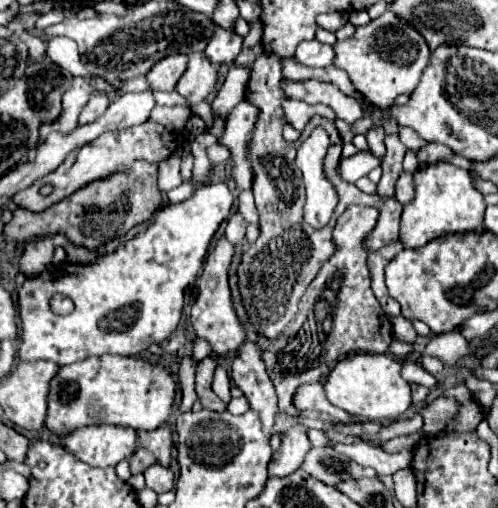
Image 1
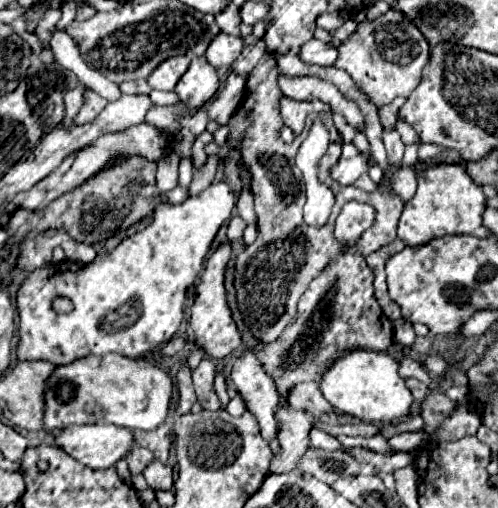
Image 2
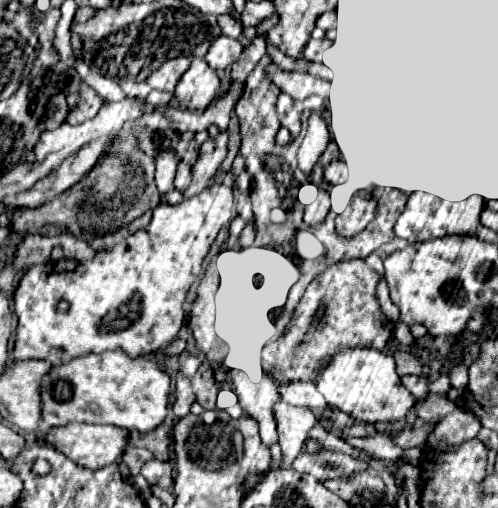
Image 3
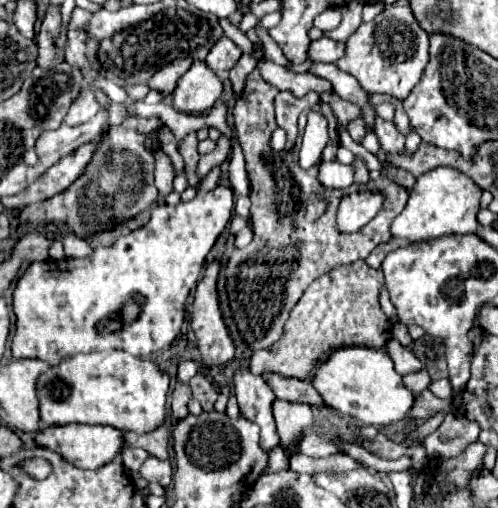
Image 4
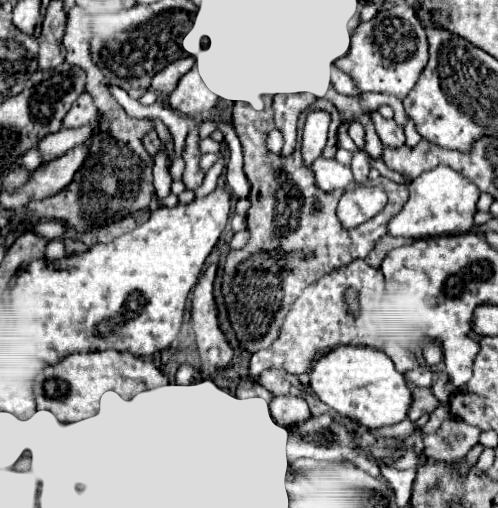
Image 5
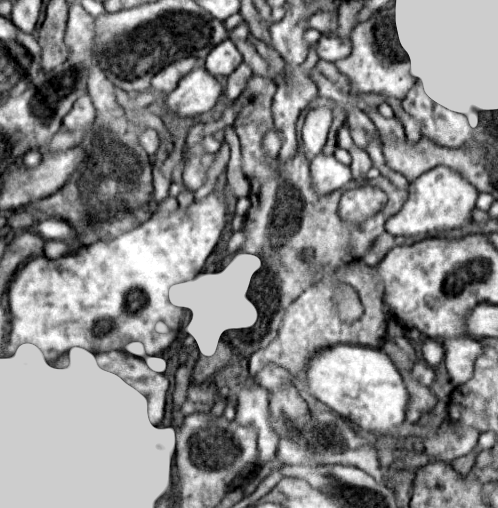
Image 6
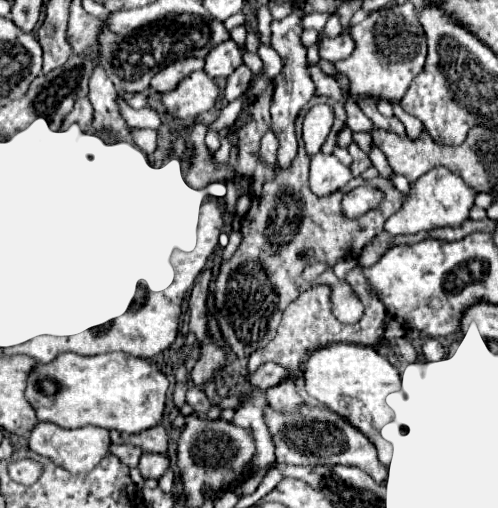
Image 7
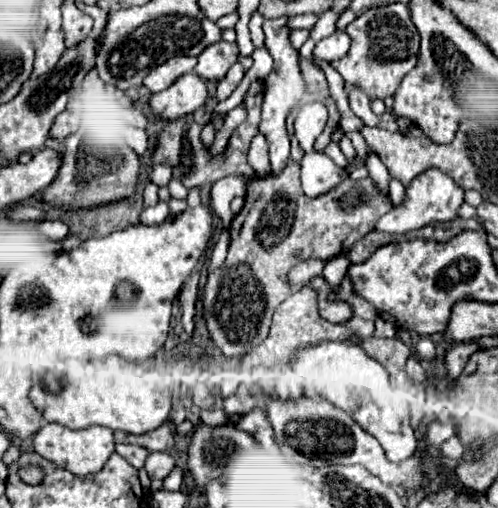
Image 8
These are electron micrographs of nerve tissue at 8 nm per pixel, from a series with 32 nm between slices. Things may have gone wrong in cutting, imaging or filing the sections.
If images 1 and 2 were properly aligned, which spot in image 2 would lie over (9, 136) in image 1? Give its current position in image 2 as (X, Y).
(9, 136)

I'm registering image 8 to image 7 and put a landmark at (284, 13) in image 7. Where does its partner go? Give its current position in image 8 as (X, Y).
(276, 12)

